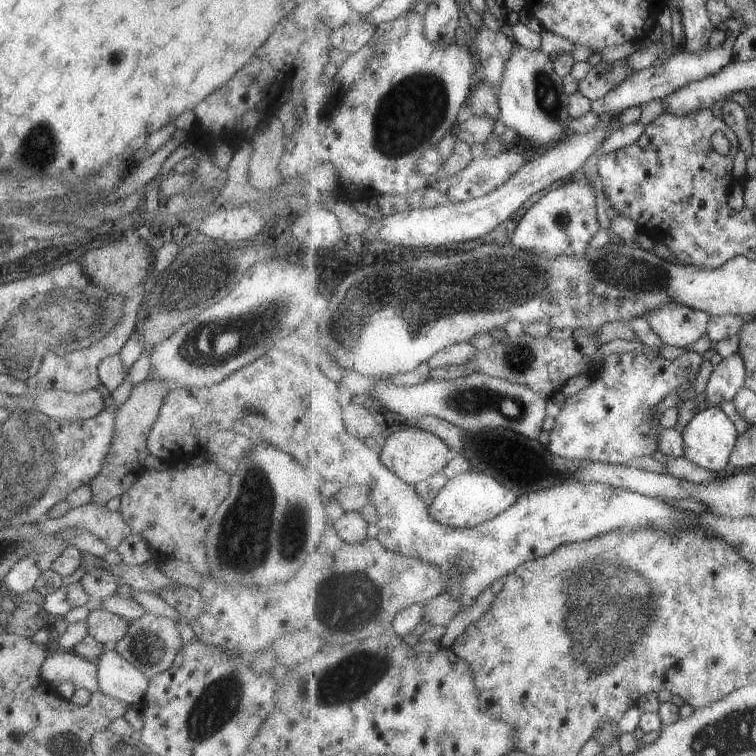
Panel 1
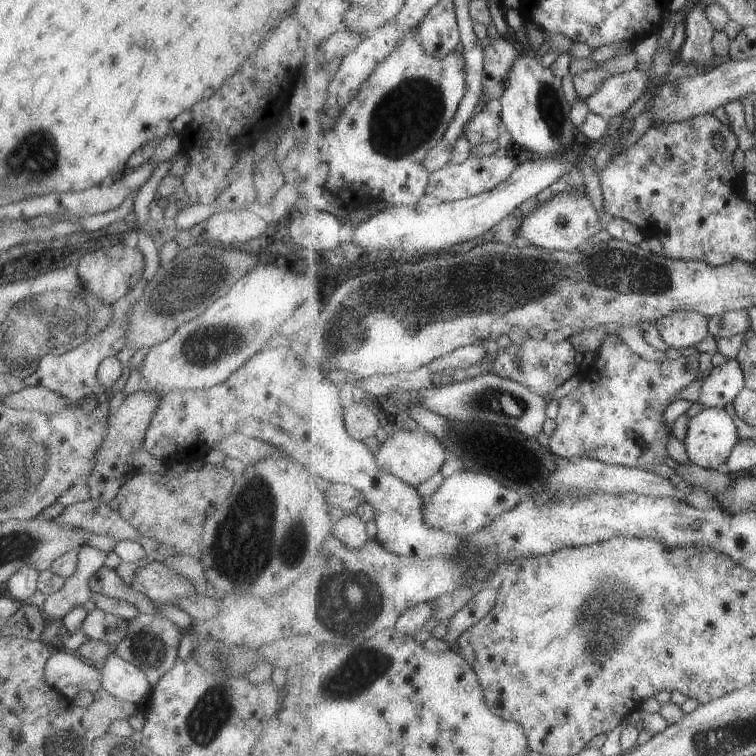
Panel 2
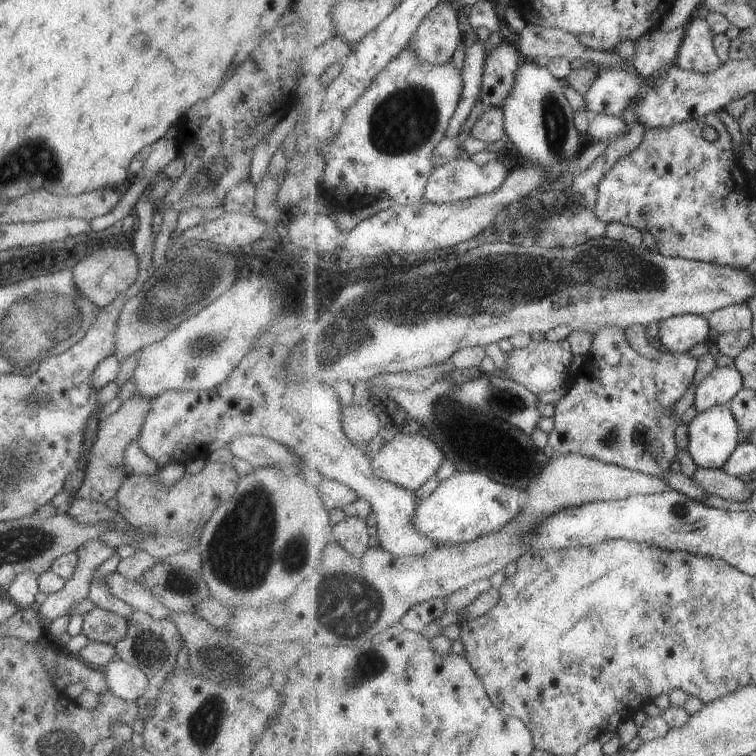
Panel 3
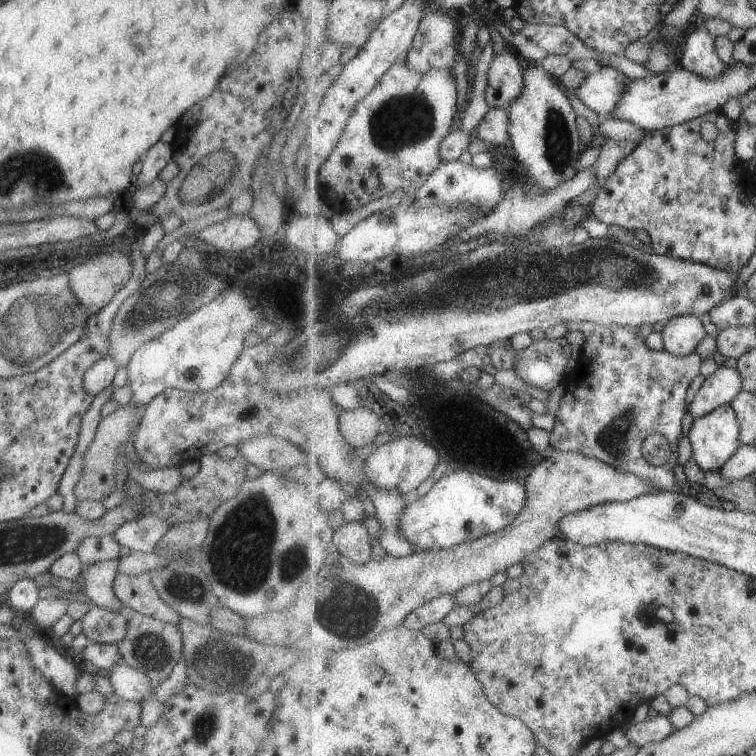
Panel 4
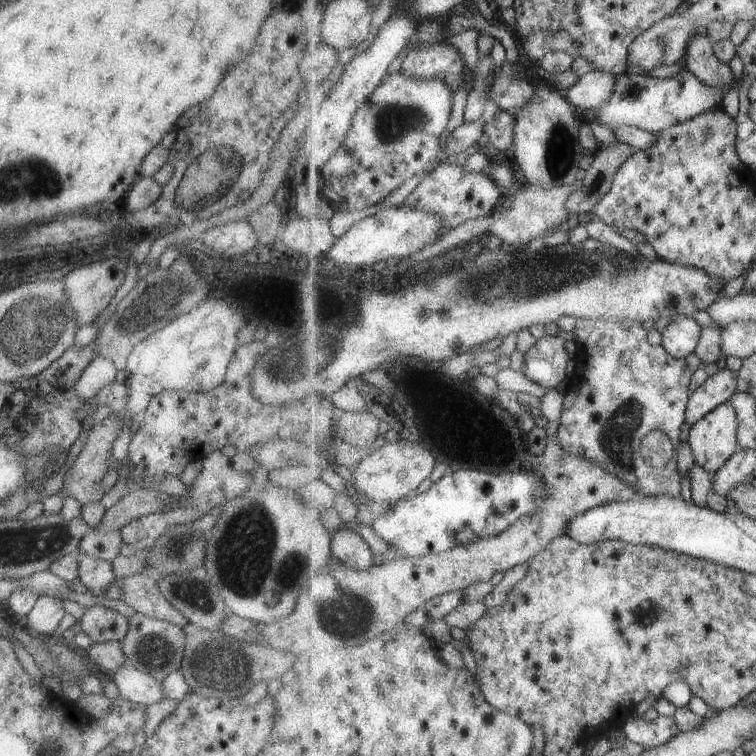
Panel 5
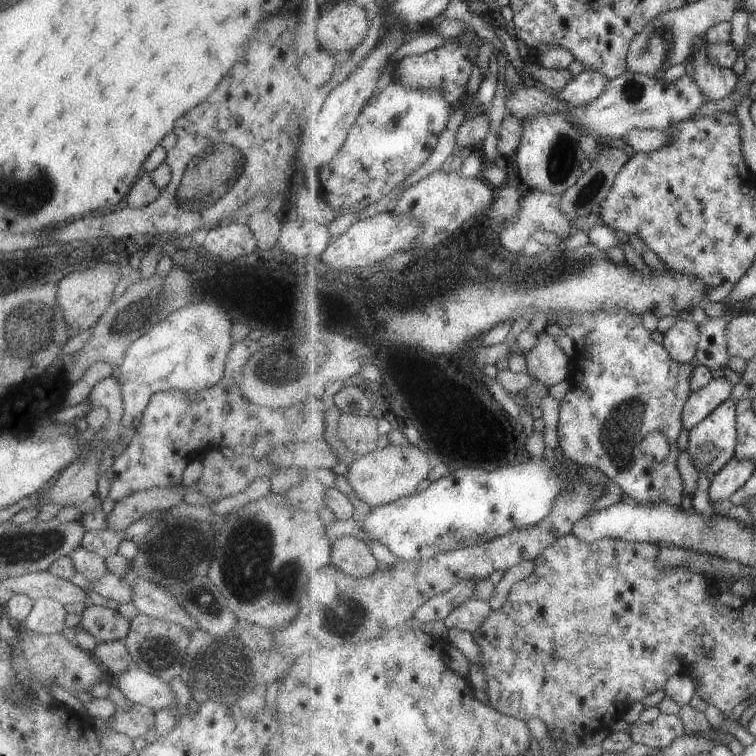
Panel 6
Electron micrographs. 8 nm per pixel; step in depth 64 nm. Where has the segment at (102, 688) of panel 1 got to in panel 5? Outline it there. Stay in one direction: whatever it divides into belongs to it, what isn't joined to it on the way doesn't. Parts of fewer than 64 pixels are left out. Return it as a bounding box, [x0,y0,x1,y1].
[111,663,163,707]

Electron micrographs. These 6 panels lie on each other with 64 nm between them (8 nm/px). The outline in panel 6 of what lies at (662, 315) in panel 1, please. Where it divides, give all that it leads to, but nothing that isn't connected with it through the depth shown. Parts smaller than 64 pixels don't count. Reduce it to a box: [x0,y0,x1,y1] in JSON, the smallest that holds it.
[663,318,699,362]

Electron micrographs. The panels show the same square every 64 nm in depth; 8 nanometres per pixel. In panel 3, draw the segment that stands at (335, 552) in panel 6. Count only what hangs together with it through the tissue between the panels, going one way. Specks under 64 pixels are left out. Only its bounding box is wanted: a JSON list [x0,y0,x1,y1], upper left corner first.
[333,516,369,556]

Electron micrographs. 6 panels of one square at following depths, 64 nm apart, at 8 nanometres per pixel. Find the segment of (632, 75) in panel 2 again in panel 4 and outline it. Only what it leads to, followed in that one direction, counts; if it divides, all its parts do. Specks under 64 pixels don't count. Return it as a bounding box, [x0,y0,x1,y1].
[574,66,628,116]

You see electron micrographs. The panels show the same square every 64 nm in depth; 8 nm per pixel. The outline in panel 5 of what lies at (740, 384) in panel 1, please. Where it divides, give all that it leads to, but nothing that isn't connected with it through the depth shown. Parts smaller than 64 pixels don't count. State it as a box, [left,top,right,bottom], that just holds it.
[686,368,738,427]

